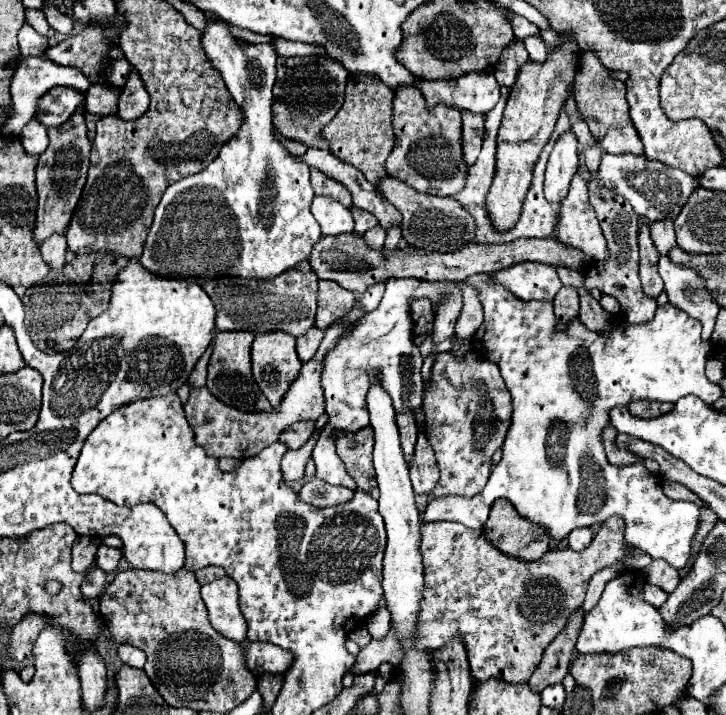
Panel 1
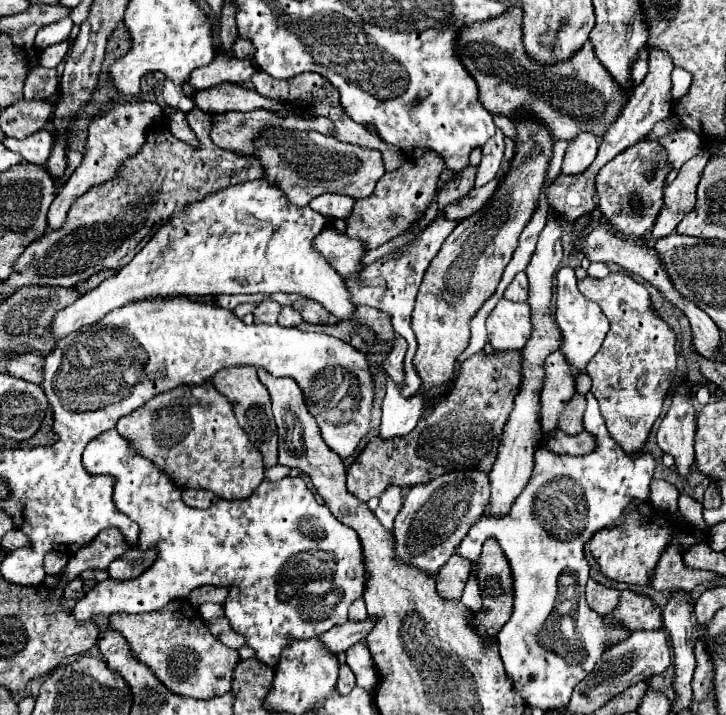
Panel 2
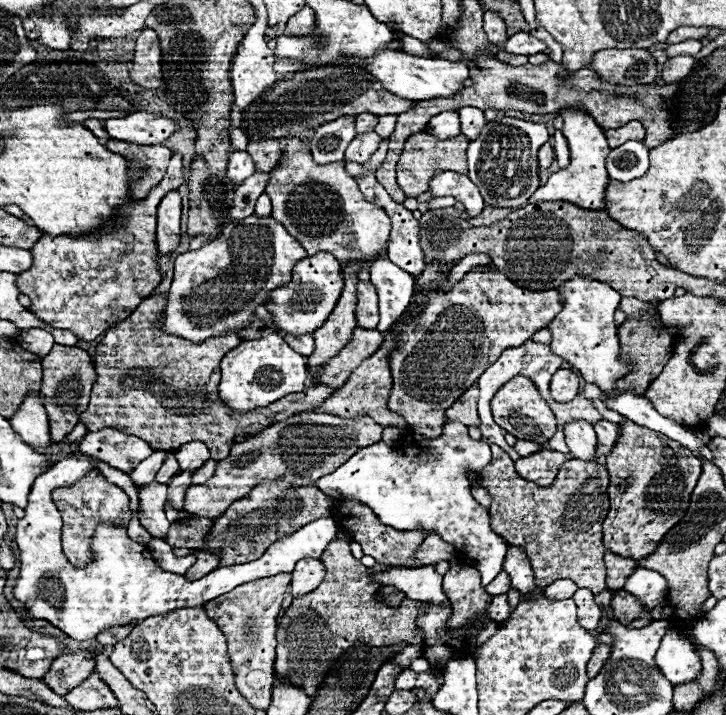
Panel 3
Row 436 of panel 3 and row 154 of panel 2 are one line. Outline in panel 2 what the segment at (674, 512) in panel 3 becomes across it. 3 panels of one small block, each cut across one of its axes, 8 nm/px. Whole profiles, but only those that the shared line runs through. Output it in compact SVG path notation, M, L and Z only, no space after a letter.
M642 138L634 146L620 152L616 160L610 160L596 176L600 212L624 236L640 238L654 226L654 220L662 208L662 188L672 168L668 168L668 156L664 156L664 150L658 146L658 140Z

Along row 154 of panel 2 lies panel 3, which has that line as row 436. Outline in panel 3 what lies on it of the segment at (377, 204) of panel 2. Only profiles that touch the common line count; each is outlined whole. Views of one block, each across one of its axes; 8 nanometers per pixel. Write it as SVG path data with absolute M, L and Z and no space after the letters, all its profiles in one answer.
M434 262L416 280L416 286L426 288L428 294L428 304L422 314L414 322L400 324L398 320L390 328L398 342L390 356L394 386L388 396L388 408L404 416L406 426L424 438L442 434L446 408L450 408L508 346L520 346L520 342L530 340L562 310L558 290L530 292L518 288L496 268L468 272L444 294L442 280L448 272L444 274L440 268L442 264Z

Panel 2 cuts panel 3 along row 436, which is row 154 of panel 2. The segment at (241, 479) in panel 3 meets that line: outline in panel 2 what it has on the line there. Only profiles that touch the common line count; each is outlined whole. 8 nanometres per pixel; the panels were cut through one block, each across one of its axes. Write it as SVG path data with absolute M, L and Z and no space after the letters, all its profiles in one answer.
M264 128L254 140L254 154L262 168L264 178L278 186L288 202L304 208L310 204L312 198L336 192L346 194L350 198L368 198L380 176L384 176L384 164L378 150L338 142L332 136L324 136L314 130L304 132L290 132L288 128Z

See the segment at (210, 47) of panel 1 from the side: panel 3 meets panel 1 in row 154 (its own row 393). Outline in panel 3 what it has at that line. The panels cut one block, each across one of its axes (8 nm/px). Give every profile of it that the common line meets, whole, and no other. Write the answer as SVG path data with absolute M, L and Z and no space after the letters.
M276 332L266 338L240 342L240 346L230 350L222 358L220 372L222 380L218 384L218 396L222 402L226 402L226 406L230 406L236 412L250 412L256 408L264 408L276 402L278 398L304 390L308 380L306 358L294 352Z

